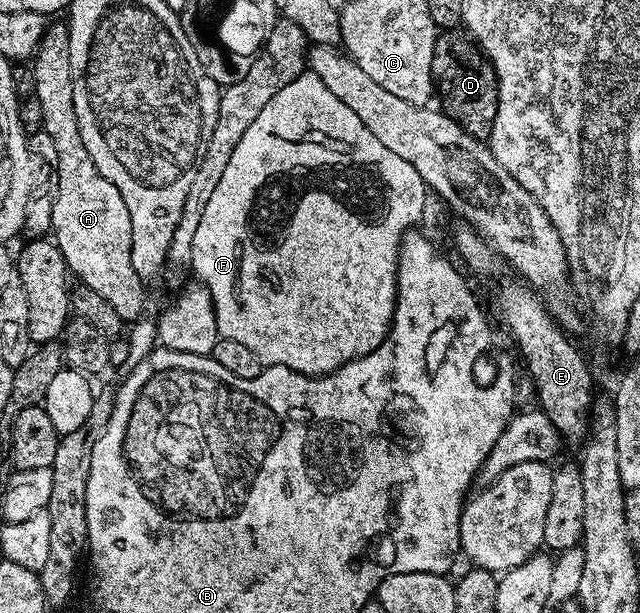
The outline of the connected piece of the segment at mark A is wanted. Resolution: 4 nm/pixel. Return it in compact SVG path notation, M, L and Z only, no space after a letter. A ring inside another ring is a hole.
M51 21L32 55L42 129L52 136L52 148L56 148L53 165L58 169L58 195L52 198L52 238L64 256L67 271L73 277L75 274L81 285L104 296L123 323L133 324L143 317L146 290L142 287L143 275L132 268L132 220L128 204L124 204L124 196L120 196L120 188L116 188L116 184L112 184L112 180L105 178L100 168L92 164L92 156L88 156L88 148L84 148L76 104L72 100L74 85L68 52L69 35L70 28L65 21Z

